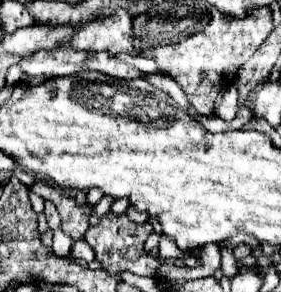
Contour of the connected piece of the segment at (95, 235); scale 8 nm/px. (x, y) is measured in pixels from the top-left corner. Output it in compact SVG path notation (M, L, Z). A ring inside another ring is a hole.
M108 212L106 216L100 218L98 226L90 226L86 232L86 242L94 248L96 258L102 262L102 268L108 274L120 274L124 270L140 276L154 276L156 268L160 266L158 260L154 260L150 254L144 252L144 242L146 238L154 232L152 224L134 224L126 218L126 214L114 214Z

